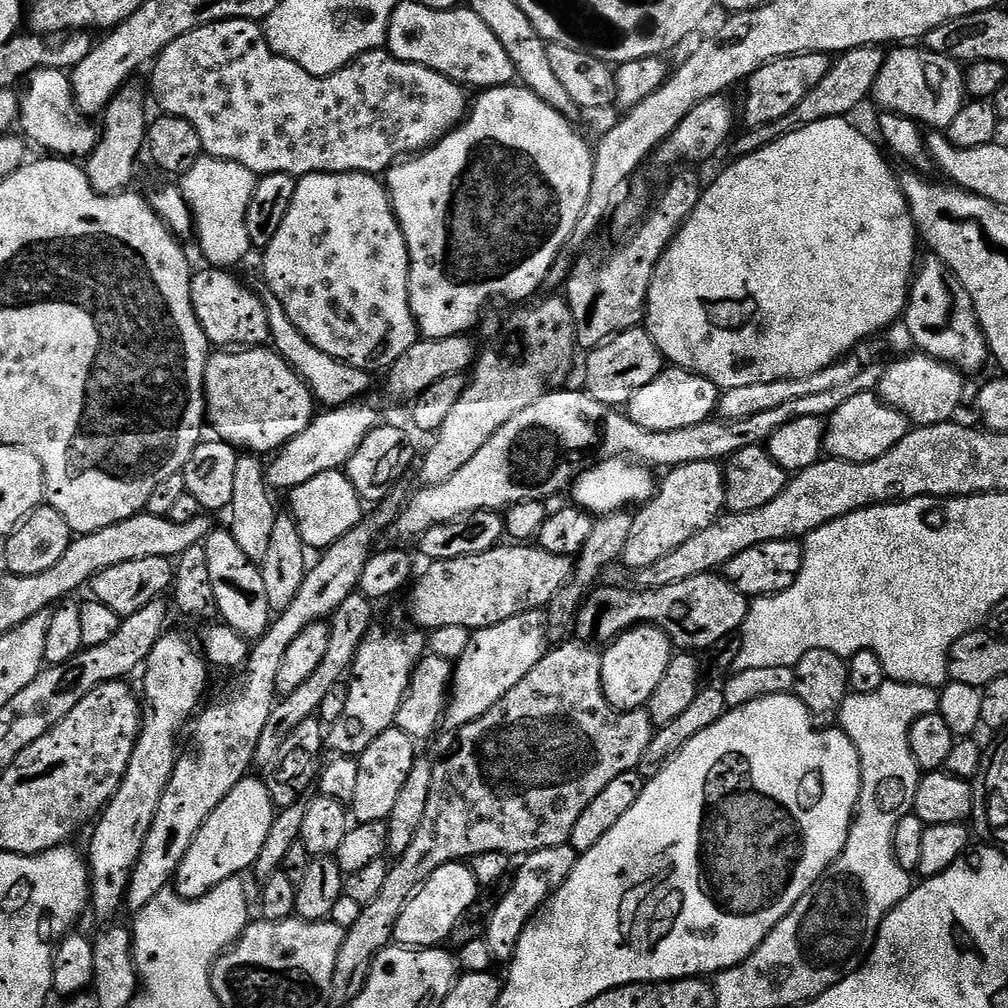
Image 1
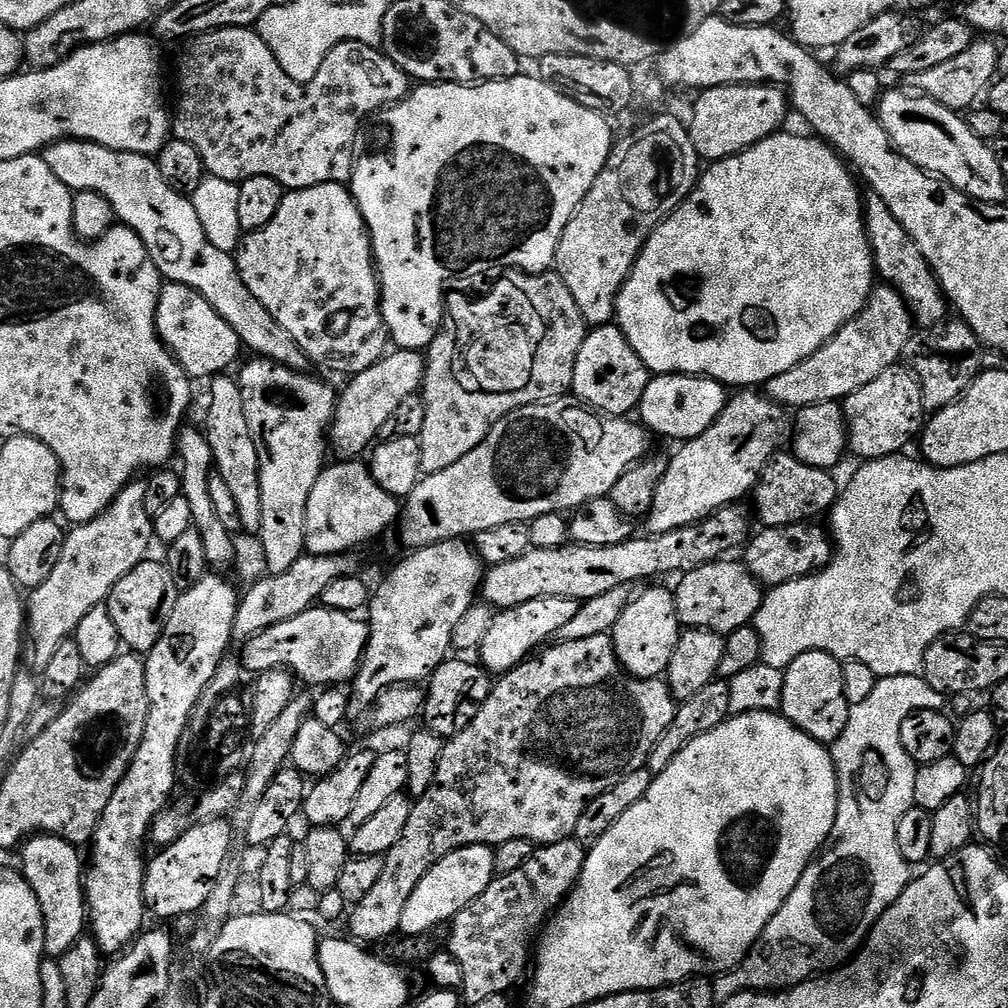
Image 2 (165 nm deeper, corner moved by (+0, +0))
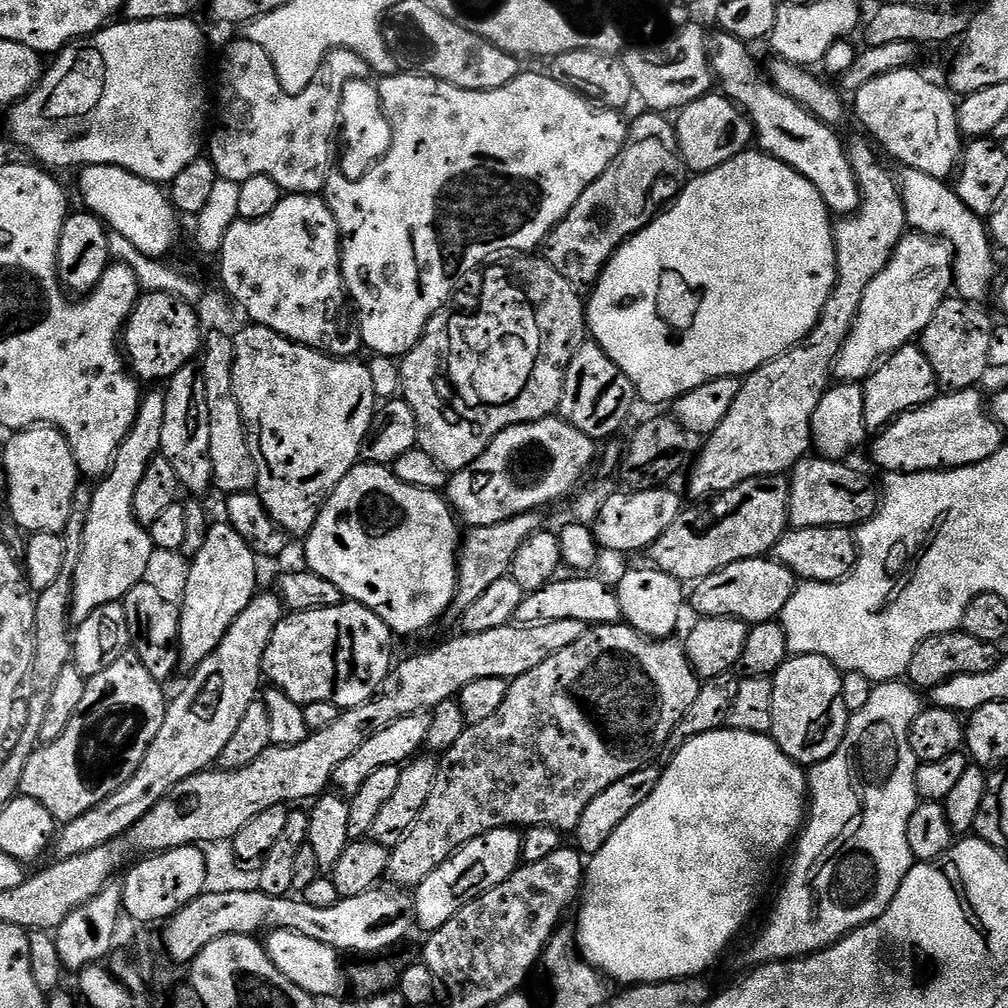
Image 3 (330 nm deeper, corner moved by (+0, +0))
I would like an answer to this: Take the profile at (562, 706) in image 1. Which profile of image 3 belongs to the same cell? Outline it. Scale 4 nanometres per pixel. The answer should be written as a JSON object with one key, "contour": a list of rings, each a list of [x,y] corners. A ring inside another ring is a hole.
{"contour":[[[623,622],[589,627],[582,634],[582,638],[578,638],[578,642],[566,646],[566,650],[558,650],[558,654],[546,658],[546,662],[542,662],[542,666],[534,666],[534,670],[526,670],[526,674],[511,681],[506,694],[506,702],[502,702],[502,706],[498,706],[498,710],[494,710],[494,714],[490,714],[490,718],[482,718],[482,722],[469,724],[468,729],[462,734],[462,738],[458,738],[458,742],[454,742],[454,746],[450,746],[450,750],[439,757],[434,778],[434,790],[430,790],[430,798],[426,798],[426,806],[422,806],[422,814],[418,814],[418,822],[414,822],[414,826],[410,826],[410,830],[402,838],[402,842],[398,842],[398,846],[394,846],[390,850],[387,879],[393,885],[405,890],[415,889],[417,884],[422,883],[430,874],[434,874],[434,870],[438,870],[438,866],[442,866],[442,862],[446,862],[457,850],[466,846],[466,842],[470,842],[490,830],[516,828],[517,826],[533,828],[541,824],[542,826],[554,826],[562,834],[575,833],[578,818],[582,818],[582,810],[586,810],[586,806],[590,806],[593,798],[598,798],[598,794],[602,794],[602,790],[606,790],[606,786],[614,786],[614,782],[618,782],[618,778],[626,778],[626,774],[634,774],[634,770],[653,763],[652,755],[663,749],[666,738],[670,738],[670,730],[674,730],[674,726],[682,718],[682,714],[686,714],[686,710],[690,710],[694,698],[698,698],[701,683],[700,677],[696,675],[696,671],[693,670],[692,664],[688,660],[683,643],[679,639],[644,636]]]}

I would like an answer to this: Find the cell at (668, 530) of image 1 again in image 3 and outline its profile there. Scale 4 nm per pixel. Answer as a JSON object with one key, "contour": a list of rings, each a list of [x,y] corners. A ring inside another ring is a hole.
{"contour":[[[871,139],[856,140],[847,145],[848,157],[856,171],[856,181],[860,187],[860,207],[851,216],[837,219],[834,224],[836,233],[836,285],[826,302],[816,323],[816,329],[803,342],[783,352],[778,358],[766,362],[758,370],[743,377],[738,398],[730,405],[726,418],[722,418],[722,426],[714,430],[703,441],[704,449],[700,457],[691,465],[692,477],[688,480],[688,492],[692,498],[708,498],[759,476],[779,476],[791,473],[793,466],[804,456],[809,455],[812,448],[812,419],[814,410],[818,410],[818,402],[825,396],[833,379],[833,368],[836,355],[846,342],[850,330],[854,326],[854,318],[858,314],[858,306],[862,302],[862,294],[866,286],[892,261],[894,250],[906,235],[908,219],[904,213],[904,203],[900,197],[900,186],[897,177],[880,161],[881,153]]]}

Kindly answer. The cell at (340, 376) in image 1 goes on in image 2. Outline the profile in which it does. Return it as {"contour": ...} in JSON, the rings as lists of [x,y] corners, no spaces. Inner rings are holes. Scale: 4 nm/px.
{"contour":[[[57,140],[49,148],[43,149],[42,155],[46,166],[54,170],[58,182],[71,188],[73,193],[102,194],[102,198],[106,198],[114,206],[117,221],[123,227],[136,232],[138,238],[142,238],[161,277],[173,284],[185,284],[198,290],[198,294],[202,294],[202,298],[206,298],[206,302],[210,302],[210,306],[214,306],[214,310],[218,310],[218,314],[222,314],[222,318],[226,318],[226,322],[234,326],[234,334],[238,334],[241,345],[247,351],[249,348],[257,357],[273,360],[287,368],[304,370],[309,367],[308,355],[301,350],[298,342],[294,342],[294,338],[290,338],[290,334],[286,334],[286,330],[282,330],[282,326],[274,322],[270,310],[266,310],[266,306],[262,306],[262,302],[258,302],[258,298],[254,298],[254,294],[250,294],[250,290],[246,288],[246,282],[242,280],[242,274],[238,270],[233,253],[218,250],[218,246],[210,243],[210,238],[206,238],[206,230],[202,230],[198,210],[194,210],[191,199],[178,194],[178,190],[170,187],[166,178],[162,178],[162,170],[153,157],[110,150],[106,146],[89,140]]]}

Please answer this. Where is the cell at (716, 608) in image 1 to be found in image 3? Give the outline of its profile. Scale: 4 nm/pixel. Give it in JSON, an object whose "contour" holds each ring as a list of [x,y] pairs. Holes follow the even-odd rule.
{"contour":[[[755,556],[749,560],[739,560],[705,580],[699,581],[690,592],[690,608],[696,611],[697,617],[732,616],[745,624],[761,624],[767,620],[775,620],[781,610],[790,602],[794,590],[798,586],[796,575],[774,558]]]}

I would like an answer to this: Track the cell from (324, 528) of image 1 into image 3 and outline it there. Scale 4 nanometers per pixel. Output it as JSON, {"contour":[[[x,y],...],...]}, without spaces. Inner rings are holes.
{"contour":[[[357,462],[346,474],[346,478],[342,478],[342,482],[338,482],[336,489],[328,495],[324,509],[318,514],[314,526],[308,531],[307,537],[303,541],[306,558],[308,559],[306,568],[307,571],[334,582],[334,586],[338,586],[338,590],[349,601],[364,604],[367,608],[376,612],[378,618],[382,618],[384,625],[392,629],[397,637],[416,636],[419,632],[426,631],[444,611],[447,613],[452,607],[452,599],[456,597],[456,566],[462,543],[462,528],[460,532],[459,527],[461,528],[461,525],[458,523],[457,513],[440,492],[406,486],[406,482],[399,480],[391,467],[383,464]]]}

